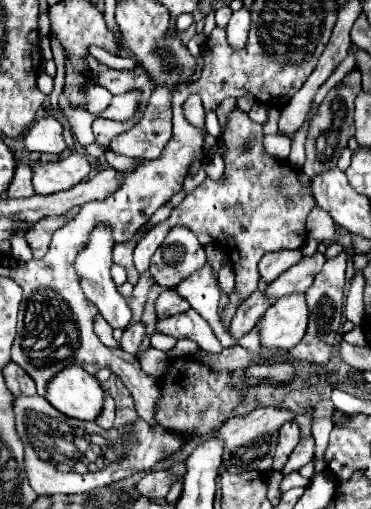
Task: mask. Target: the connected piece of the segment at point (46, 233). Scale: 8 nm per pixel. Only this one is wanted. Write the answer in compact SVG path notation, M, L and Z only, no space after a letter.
M70 210L70 212L62 214L62 216L46 216L46 218L38 220L36 224L32 224L32 228L26 232L24 238L26 238L26 242L28 242L30 250L32 250L32 256L36 260L40 260L46 254L46 248L48 248L48 244L52 240L52 232L56 228L60 228L60 224L64 224L64 220L70 220L70 216L74 212L76 210Z

